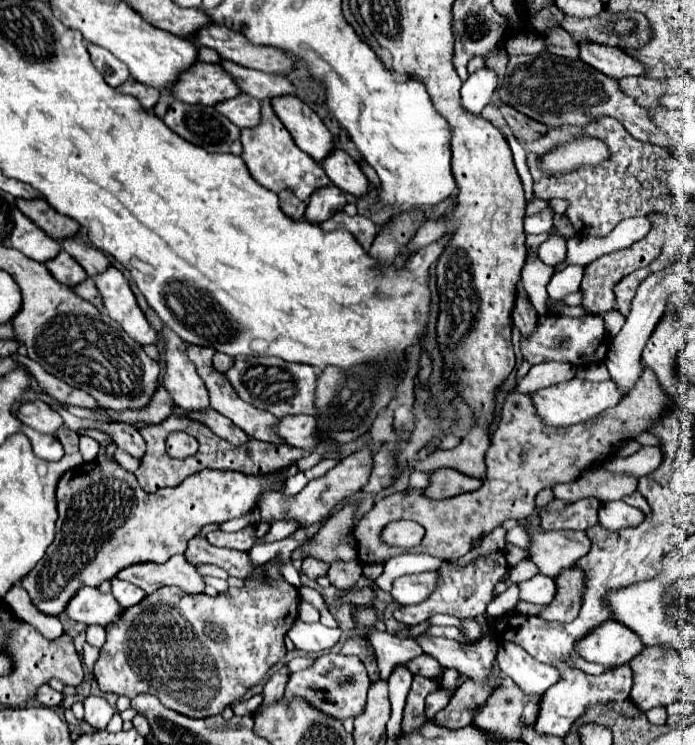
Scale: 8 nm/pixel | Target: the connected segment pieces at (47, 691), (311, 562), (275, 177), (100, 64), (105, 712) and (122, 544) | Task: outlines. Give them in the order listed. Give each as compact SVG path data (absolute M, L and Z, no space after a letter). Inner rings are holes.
M41 685L39 687L39 691L37 691L37 701L41 703L41 705L45 705L45 707L57 707L59 703L61 703L61 699L63 699L63 693L57 693L51 685Z
M313 557L303 559L303 575L307 575L309 579L323 577L323 575L327 575L327 571L329 571L329 565L323 561L317 561Z
M269 99L261 101L261 127L241 129L241 143L243 143L241 159L245 161L251 177L273 193L281 193L281 191L289 189L301 201L307 201L315 189L321 189L331 183L329 177L325 175L325 171L321 169L321 165L295 145L289 131L275 117Z
M87 45L87 51L91 55L95 69L103 75L107 85L119 87L121 83L125 83L129 79L129 69L125 67L125 63L117 61L109 51L105 51L103 47L97 47L97 45Z
M97 695L85 697L85 721L95 729L105 729L113 715L115 715L115 709L103 697L97 697Z
M81 429L79 435L89 435L101 443L99 457L91 463L83 463L79 467L65 471L63 477L59 479L57 485L59 519L55 527L55 539L49 545L47 555L43 555L43 559L33 567L33 571L29 571L29 575L25 575L25 579L21 581L21 585L31 595L35 607L47 615L63 613L67 601L83 585L99 587L103 581L113 579L121 569L133 563L141 561L165 563L175 553L183 553L189 539L193 539L203 525L223 523L251 513L257 507L261 495L273 491L275 485L285 475L277 471L277 475L261 475L261 479L257 479L255 475L241 475L237 471L199 471L197 475L191 475L183 483L179 483L179 487L167 487L157 493L145 493L139 487L133 473L125 471L123 467L117 467L113 459L105 457L103 447L111 441L111 437L95 429Z

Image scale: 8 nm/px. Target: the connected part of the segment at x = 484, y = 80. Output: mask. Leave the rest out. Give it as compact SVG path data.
M481 67L469 75L461 87L461 105L471 115L479 115L485 105L491 103L497 89L497 73L489 67Z

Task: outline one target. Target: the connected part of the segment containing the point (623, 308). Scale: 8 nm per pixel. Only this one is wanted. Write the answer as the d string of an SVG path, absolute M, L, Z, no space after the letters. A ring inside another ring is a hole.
M655 261L653 265L649 265L649 267L643 267L643 269L633 271L629 277L625 277L625 279L615 287L615 291L617 291L617 307L619 307L619 311L621 311L623 317L629 315L631 299L635 297L635 291L637 291L637 287L641 285L641 281L643 281L647 275L655 273L655 271L657 271L657 261Z

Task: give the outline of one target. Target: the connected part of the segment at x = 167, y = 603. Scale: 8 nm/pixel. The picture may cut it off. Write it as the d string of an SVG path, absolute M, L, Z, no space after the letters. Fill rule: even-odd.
M273 559L257 569L261 577L249 577L243 581L243 587L229 587L215 597L205 593L183 593L177 587L161 587L137 603L137 607L123 609L121 619L117 619L113 627L107 627L107 641L95 663L95 679L101 691L127 697L141 691L151 693L159 697L165 707L195 719L217 715L225 707L237 703L285 657L283 639L299 617L299 591L285 581L279 571L281 565L281 559ZM181 617L191 625L191 629L181 629Z

